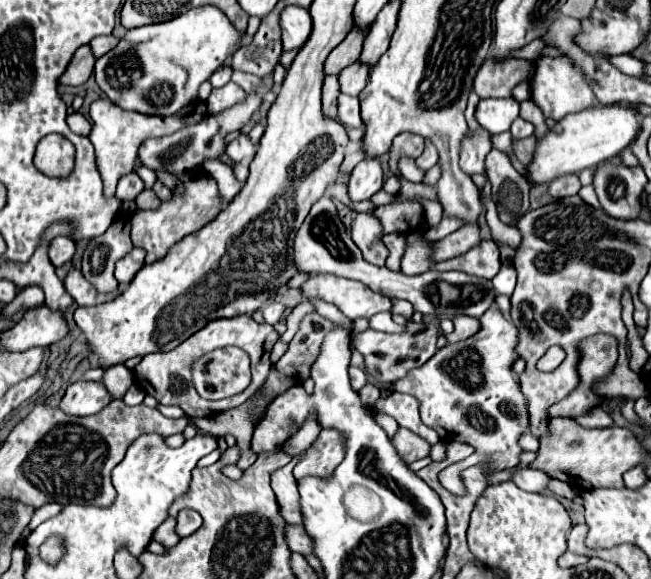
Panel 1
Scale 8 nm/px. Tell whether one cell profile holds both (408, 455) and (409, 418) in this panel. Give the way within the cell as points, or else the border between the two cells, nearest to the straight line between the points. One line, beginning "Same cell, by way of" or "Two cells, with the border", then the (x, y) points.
Two cells, with the border (400, 428), (409, 429), (409, 431), (416, 433), (417, 435), (419, 435), (419, 437), (426, 439), (427, 443), (430, 443), (432, 446)

